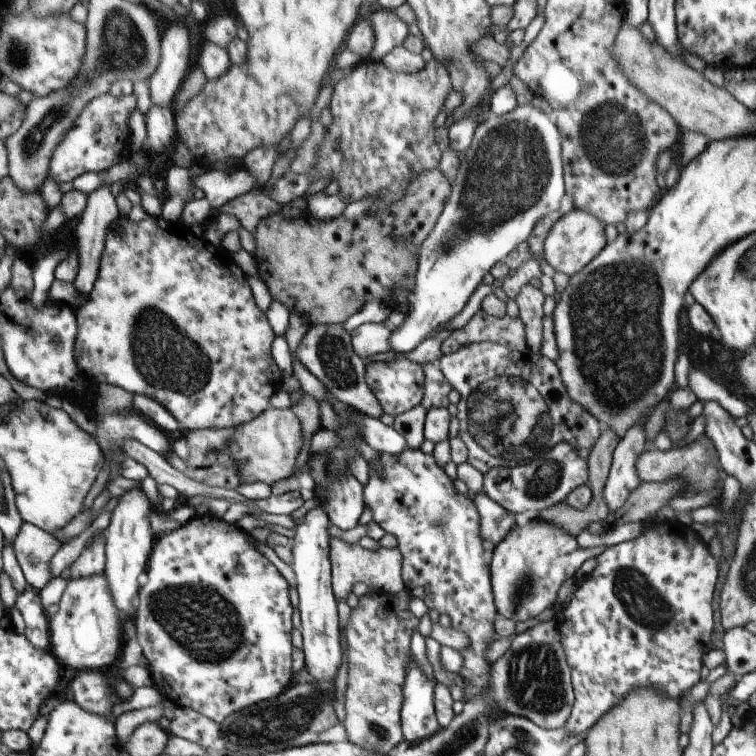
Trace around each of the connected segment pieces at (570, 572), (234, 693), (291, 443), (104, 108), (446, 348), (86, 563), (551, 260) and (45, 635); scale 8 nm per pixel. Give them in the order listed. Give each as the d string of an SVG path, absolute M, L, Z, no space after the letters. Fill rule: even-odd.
M529 519L523 526L513 525L509 532L493 547L487 558L488 571L490 572L490 587L492 599L499 617L513 620L513 622L525 622L541 614L545 608L556 606L556 594L564 580L574 578L577 569L587 558L596 558L607 547L581 548L575 543L575 536L565 532L561 527L543 519Z
M195 514L183 526L170 534L161 536L158 542L153 544L145 570L147 583L138 590L135 596L136 606L133 614L132 626L135 629L135 638L141 646L142 656L147 660L146 669L150 674L152 686L164 700L169 700L177 707L185 707L214 720L216 723L223 722L231 713L255 705L259 701L271 701L291 685L291 650L292 625L291 603L289 603L289 585L279 573L279 570L257 549L248 539L249 534L239 530L235 525L229 525L221 518L212 514Z
M269 406L253 420L237 425L226 442L226 449L234 462L239 484L263 482L271 486L277 480L292 476L291 472L296 467L295 457L303 442L301 431L301 423L290 407Z
M107 92L91 99L63 140L53 149L46 178L58 183L69 182L83 173L111 171L123 160L128 160L133 153L128 118L135 108L136 98L133 93L114 97Z
M481 309L461 329L453 329L453 332L442 340L440 352L446 355L461 345L477 341L499 343L511 352L527 352L524 326L519 317L511 318L505 314L495 318Z
M103 531L95 534L89 539L89 544L81 551L76 560L70 564L70 580L103 572L106 561L104 557L106 540Z
M573 208L571 211L559 216L551 225L549 232L544 238L544 255L545 260L555 271L564 272L568 277L581 270L598 252L606 245L605 237L603 236L604 224L589 211Z
M26 584L15 597L14 607L22 616L25 638L35 648L48 650L50 646L48 617L39 601L39 592L36 592L30 584Z

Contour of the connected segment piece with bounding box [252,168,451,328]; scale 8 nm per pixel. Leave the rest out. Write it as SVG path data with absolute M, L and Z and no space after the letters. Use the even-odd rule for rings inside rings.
M430 168L423 173L423 178L413 186L413 190L404 192L392 205L374 215L363 214L353 220L339 215L322 221L308 215L306 210L293 219L285 219L279 212L269 214L259 220L252 233L258 278L266 286L271 299L278 300L290 313L305 315L308 328L317 323L341 325L370 300L393 304L391 298L395 289L409 291L407 296L410 297L420 246L441 214L450 190L451 184L444 174L437 168Z

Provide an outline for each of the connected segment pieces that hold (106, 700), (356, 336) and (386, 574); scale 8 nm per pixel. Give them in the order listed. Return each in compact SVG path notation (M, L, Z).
M100 670L78 671L69 684L73 702L89 713L106 715L114 702L114 695L104 675Z
M363 323L350 331L352 352L367 360L376 354L390 350L390 332L381 323Z
M328 537L328 559L330 562L330 581L334 597L346 600L353 583L363 583L369 588L381 590L389 594L397 594L404 588L400 570L402 556L398 548L386 549L381 545L376 549L365 549L359 543L345 543L336 537Z

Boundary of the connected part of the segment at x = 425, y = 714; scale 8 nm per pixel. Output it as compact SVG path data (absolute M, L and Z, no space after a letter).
M410 656L402 686L400 727L404 744L419 742L440 728L434 715L434 683L424 677Z

